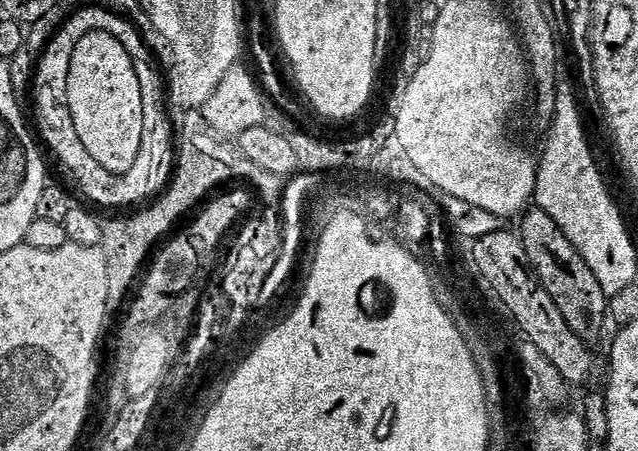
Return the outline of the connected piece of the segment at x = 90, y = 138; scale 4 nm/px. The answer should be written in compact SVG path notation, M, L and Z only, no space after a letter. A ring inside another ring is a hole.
M99 32L85 35L76 43L71 55L68 71L68 107L72 115L72 123L76 123L77 144L88 149L88 155L96 159L96 163L110 173L123 175L136 163L140 153L141 140L144 137L144 98L141 95L140 79L137 69L121 42L110 32Z

